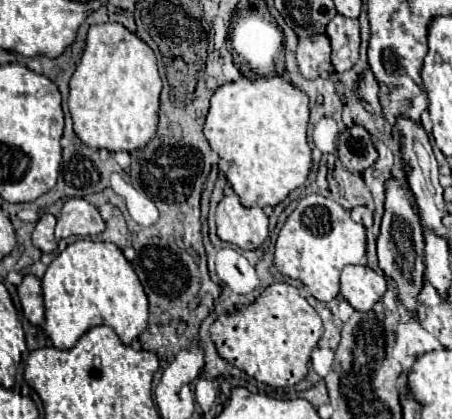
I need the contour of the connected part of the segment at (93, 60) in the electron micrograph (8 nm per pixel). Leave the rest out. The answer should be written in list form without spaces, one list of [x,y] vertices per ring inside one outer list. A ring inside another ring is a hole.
[[[102,23],[88,29],[80,65],[70,79],[68,109],[76,135],[94,149],[138,151],[154,135],[158,125],[158,97],[162,79],[154,51],[122,23]]]

